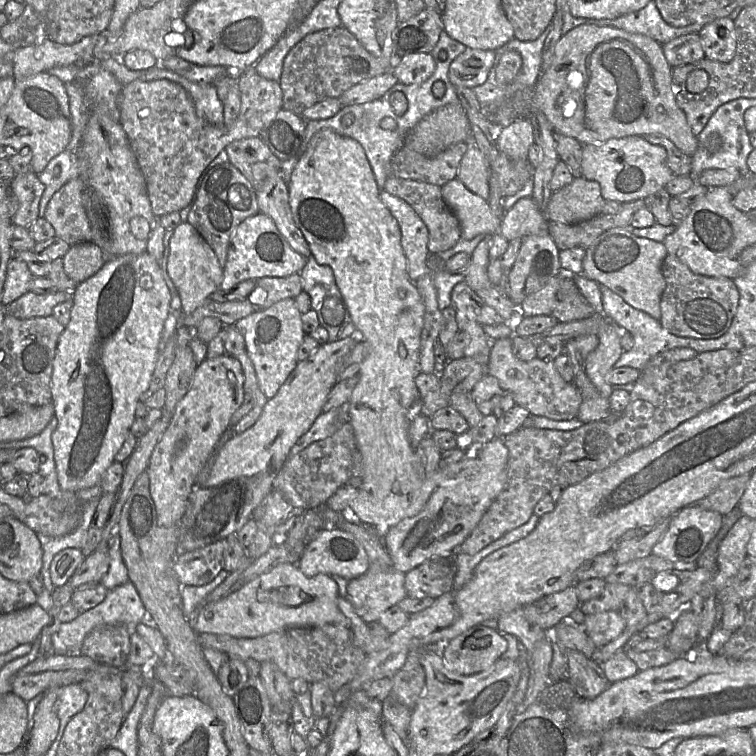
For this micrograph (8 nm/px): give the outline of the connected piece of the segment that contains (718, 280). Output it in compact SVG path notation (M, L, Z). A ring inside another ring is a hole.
M670 254L663 261L662 274L665 289L660 301L659 322L666 330L675 336L695 339L717 339L729 330L740 299L732 279L695 274Z

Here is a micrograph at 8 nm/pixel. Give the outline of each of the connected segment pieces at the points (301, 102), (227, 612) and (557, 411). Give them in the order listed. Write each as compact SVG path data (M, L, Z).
M342 24L310 33L284 58L279 79L283 93L282 108L300 116L305 109L325 98L339 98L352 86L391 69L391 61L373 56Z
M294 563L278 564L242 585L224 598L203 604L195 623L189 622L197 634L226 634L236 638L256 638L288 628L314 627L328 623L350 629L350 620L337 606L338 585L328 574L304 575Z
M512 337L492 341L487 373L494 376L505 393L510 394L517 405L526 408L531 415L553 420L576 418L582 395L572 382L566 382L556 370L553 361L534 358L522 361L513 353Z

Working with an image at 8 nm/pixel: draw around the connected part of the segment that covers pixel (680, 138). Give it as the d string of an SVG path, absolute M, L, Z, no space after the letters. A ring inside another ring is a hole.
M582 24L561 36L555 45L550 66L541 74L535 85L535 88L531 90L518 91L515 93L514 99L511 99L510 101L504 101L504 103L500 104L500 106L496 106L492 110L492 113L489 114L489 121L491 123L498 124L501 127L507 127L514 120L518 118L529 119L530 114L533 113L534 110L540 110L545 114L556 134L562 134L575 138L582 145L603 144L607 140L613 138L625 138L628 136L660 135L673 142L681 152L692 157L698 148L698 137L692 133L692 130L687 123L685 113L678 107L676 103L671 75L672 67L669 65L664 56L662 44L655 41L654 39L642 34L629 33L614 27Z

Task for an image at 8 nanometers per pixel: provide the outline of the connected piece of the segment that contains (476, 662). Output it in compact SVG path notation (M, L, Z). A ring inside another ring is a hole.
M475 625L444 644L442 659L447 669L472 675L489 668L507 649L507 641L495 629Z

